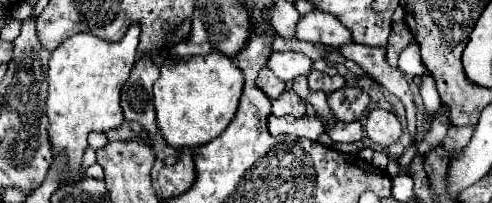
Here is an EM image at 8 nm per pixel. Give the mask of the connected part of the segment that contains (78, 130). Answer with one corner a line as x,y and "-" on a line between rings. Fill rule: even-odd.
132,24
128,28
128,32
124,34
122,40
118,42
108,42
102,40
98,36
92,36
88,32
80,32
70,36
68,40
64,40
64,44
60,44
50,58
50,70
48,70
48,118
50,118
50,144
52,144
52,152
66,152
68,156
68,166
62,172
62,182
66,184
66,178
70,172
78,172
80,170
80,162
82,162
82,154
88,148
88,134
90,132
106,132
110,128
118,128
124,122
122,116
122,108
120,108
120,90
124,86
124,82
130,76
130,70
136,62
136,48
138,48
138,36
140,36
140,24

